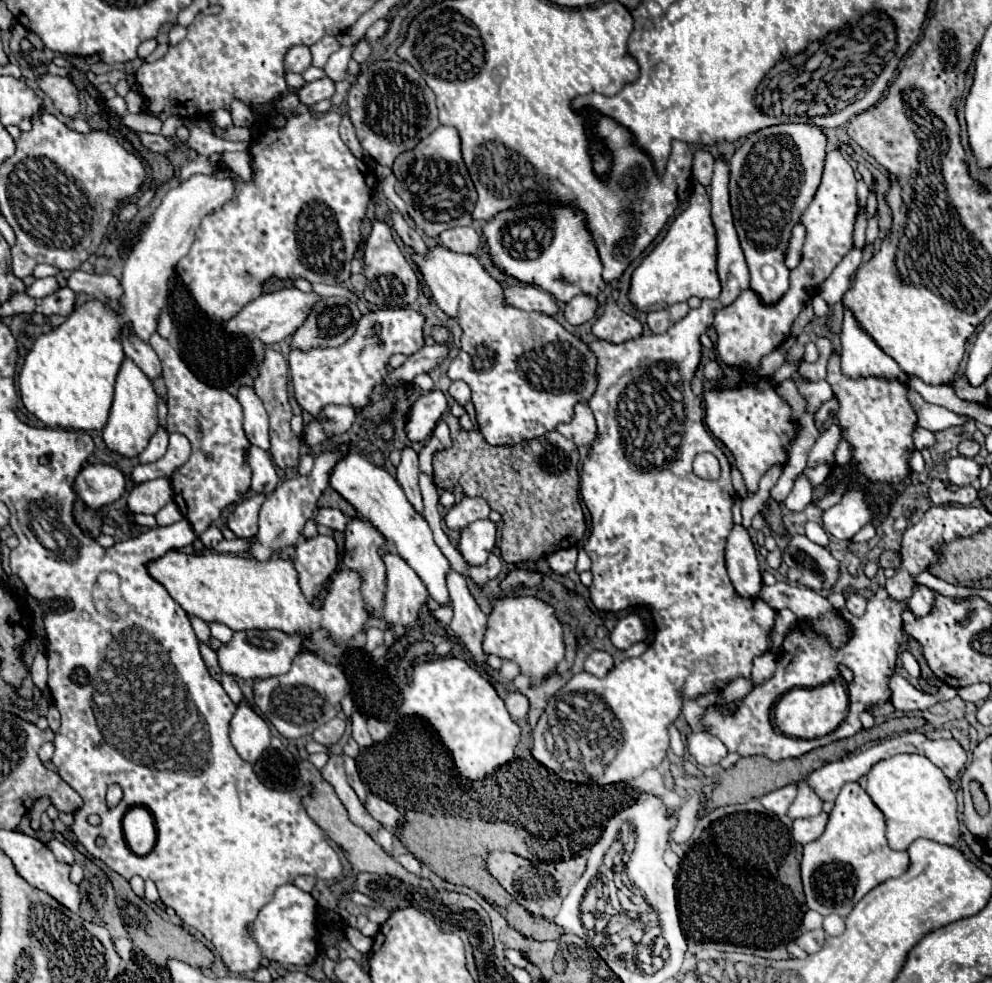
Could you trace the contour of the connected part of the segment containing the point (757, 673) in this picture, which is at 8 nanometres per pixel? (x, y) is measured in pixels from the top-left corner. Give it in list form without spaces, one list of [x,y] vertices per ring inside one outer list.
[[[763,653],[759,657],[753,659],[753,673],[751,673],[751,681],[753,685],[757,685],[759,681],[765,681],[767,677],[771,677],[771,673],[775,671],[775,659],[771,653]]]

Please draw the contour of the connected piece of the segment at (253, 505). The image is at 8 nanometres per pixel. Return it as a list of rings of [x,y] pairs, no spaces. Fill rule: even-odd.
[[[253,495],[239,503],[227,517],[227,527],[237,535],[237,537],[255,537],[257,535],[257,519],[259,519],[259,509],[265,501],[265,495]]]

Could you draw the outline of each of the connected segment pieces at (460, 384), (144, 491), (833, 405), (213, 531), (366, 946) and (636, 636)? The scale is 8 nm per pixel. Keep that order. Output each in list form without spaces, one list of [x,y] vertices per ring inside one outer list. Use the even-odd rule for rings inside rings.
[[[453,381],[451,387],[449,387],[449,393],[451,393],[461,405],[465,405],[465,403],[471,399],[471,389],[469,389],[469,385],[467,385],[465,381]]]
[[[153,479],[137,485],[127,499],[129,511],[155,515],[161,507],[165,507],[169,501],[173,501],[171,493],[171,481],[169,479]]]
[[[835,399],[825,401],[825,403],[815,411],[815,425],[817,425],[817,429],[821,429],[821,427],[823,427],[823,423],[827,421],[827,413],[829,413],[831,409],[835,409],[835,411],[837,411],[837,401],[835,401]]]
[[[211,525],[211,527],[205,529],[205,533],[203,533],[199,539],[201,539],[201,543],[205,545],[205,549],[215,549],[217,543],[223,539],[223,535],[221,535],[221,531],[219,531],[215,525]]]
[[[345,927],[345,935],[347,935],[347,939],[353,943],[353,947],[357,949],[357,951],[361,951],[363,955],[365,953],[369,953],[369,949],[371,949],[371,939],[369,937],[363,937],[357,929],[353,929],[353,927]]]
[[[637,613],[625,615],[611,631],[611,641],[617,649],[629,649],[631,645],[645,639],[647,639],[647,629],[645,629],[643,619]]]

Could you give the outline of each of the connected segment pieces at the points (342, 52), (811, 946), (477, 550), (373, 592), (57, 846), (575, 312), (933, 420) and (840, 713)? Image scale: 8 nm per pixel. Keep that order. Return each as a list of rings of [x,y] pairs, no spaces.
[[[341,47],[339,51],[335,51],[329,57],[329,61],[323,67],[327,77],[331,77],[333,81],[341,81],[347,77],[347,63],[351,59],[351,51],[353,51],[353,47]]]
[[[815,929],[815,931],[807,931],[801,937],[797,937],[797,945],[807,951],[807,953],[815,953],[821,949],[825,941],[825,931],[823,929]]]
[[[481,519],[471,525],[467,525],[461,531],[461,541],[459,541],[459,553],[469,565],[485,565],[489,553],[495,547],[497,539],[497,527],[491,519]]]
[[[359,517],[351,519],[345,531],[345,557],[341,563],[363,573],[363,597],[375,617],[381,615],[385,597],[385,565],[377,553],[379,547],[387,547],[387,541]]]
[[[49,841],[47,847],[53,851],[53,855],[59,859],[59,861],[65,861],[65,863],[73,863],[73,853],[61,843],[61,841]]]
[[[577,295],[565,305],[565,317],[571,325],[583,325],[597,313],[599,301],[593,295]]]
[[[909,387],[909,397],[911,397],[911,403],[915,405],[915,411],[919,413],[919,425],[929,431],[943,431],[949,427],[965,425],[969,421],[967,415],[959,415],[959,413],[953,413],[945,407],[925,403],[911,387]]]
[[[841,680],[823,685],[819,689],[795,688],[787,691],[779,701],[773,705],[773,725],[777,731],[789,737],[797,739],[815,739],[815,737],[825,737],[827,733],[835,731],[840,723],[845,719],[849,698],[846,687]]]

